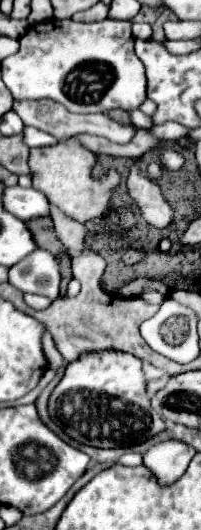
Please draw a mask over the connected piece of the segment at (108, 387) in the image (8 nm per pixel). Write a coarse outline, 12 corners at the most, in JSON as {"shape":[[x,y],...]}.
{"shape":[[115,350],[71,362],[49,414],[95,448],[165,430],[143,362]]}

